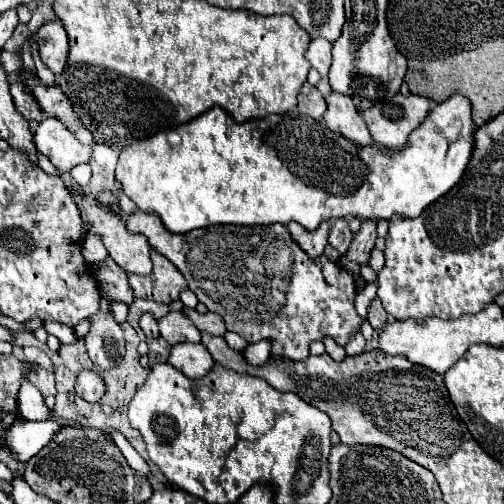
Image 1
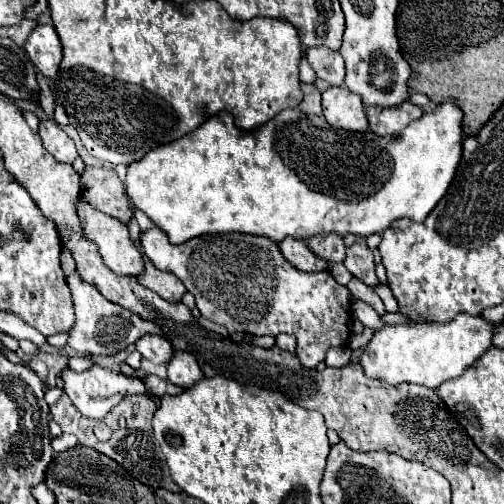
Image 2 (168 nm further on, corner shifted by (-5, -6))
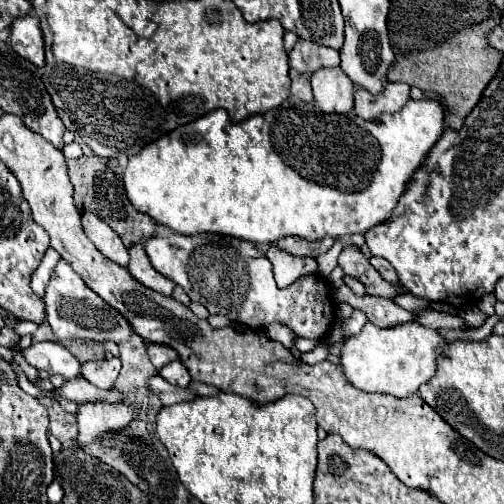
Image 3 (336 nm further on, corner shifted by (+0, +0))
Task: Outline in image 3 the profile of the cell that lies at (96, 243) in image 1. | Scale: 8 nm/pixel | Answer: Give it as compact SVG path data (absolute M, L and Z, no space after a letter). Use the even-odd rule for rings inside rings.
M61 261L47 285L45 291L45 305L47 305L47 323L53 329L53 335L61 341L65 339L95 339L95 341L113 341L113 343L123 343L129 341L135 333L129 321L113 309L109 303L105 303L97 293L93 293L73 269Z

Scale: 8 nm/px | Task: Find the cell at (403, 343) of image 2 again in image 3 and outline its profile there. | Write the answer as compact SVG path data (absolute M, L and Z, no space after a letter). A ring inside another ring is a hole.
M415 321L395 325L395 327L377 327L367 323L361 333L349 337L341 351L341 365L349 381L367 391L367 393L393 393L395 397L411 397L419 387L435 375L437 363L445 359L445 349L449 341L437 331L421 327Z

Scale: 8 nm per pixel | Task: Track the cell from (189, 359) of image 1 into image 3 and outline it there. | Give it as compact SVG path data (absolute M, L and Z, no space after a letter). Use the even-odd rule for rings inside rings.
M179 359L167 363L167 365L159 371L159 375L161 375L163 379L167 379L171 385L177 385L177 387L187 387L189 381L191 381L189 371L185 369L185 365L181 365Z

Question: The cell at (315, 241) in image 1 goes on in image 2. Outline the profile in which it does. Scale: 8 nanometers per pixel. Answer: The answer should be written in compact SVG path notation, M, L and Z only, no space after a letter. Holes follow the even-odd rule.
M284 239L278 243L284 259L294 265L298 271L304 271L304 273L314 273L314 271L324 271L326 269L326 261L316 257L312 251L308 251L308 247L304 245L304 241L298 241L298 239Z

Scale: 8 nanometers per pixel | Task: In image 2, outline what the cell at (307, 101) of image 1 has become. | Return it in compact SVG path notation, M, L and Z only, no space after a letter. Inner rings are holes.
M302 83L302 91L304 91L304 99L298 105L300 111L304 113L314 113L314 115L322 115L322 107L320 107L320 91L314 85Z

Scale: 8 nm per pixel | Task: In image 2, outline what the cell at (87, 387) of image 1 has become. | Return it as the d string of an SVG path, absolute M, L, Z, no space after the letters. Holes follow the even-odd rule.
M92 365L88 371L84 373L74 373L72 369L64 367L60 371L60 377L64 381L64 393L70 397L70 401L74 403L74 407L84 415L84 417L90 417L90 419L102 419L112 407L116 407L126 395L148 395L152 399L156 399L156 395L152 395L146 385L140 381L140 379L132 379L124 373L116 373L112 369L106 369L106 367L98 367L98 365Z

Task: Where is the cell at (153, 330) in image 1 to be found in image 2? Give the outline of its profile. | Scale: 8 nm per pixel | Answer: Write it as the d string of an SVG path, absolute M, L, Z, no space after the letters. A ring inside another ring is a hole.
M144 335L142 339L138 339L138 343L134 347L144 359L148 359L156 365L168 363L174 355L172 345L162 335Z

